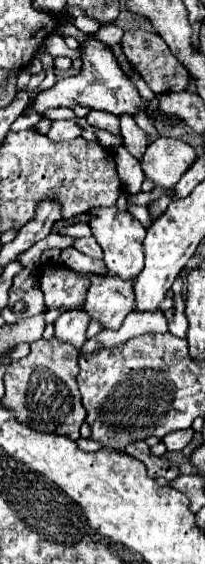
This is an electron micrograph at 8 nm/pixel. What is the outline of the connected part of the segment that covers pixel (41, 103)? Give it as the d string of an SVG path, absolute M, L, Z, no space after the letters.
M86 35L86 39L80 43L80 51L82 51L80 73L76 77L60 79L52 89L42 91L32 105L38 113L44 113L46 109L54 109L54 107L70 107L72 109L74 105L84 105L84 107L90 107L96 111L106 111L116 117L120 117L120 115L134 117L138 111L148 113L148 101L138 95L138 89L134 87L134 83L130 83L130 79L118 67L108 45L98 41L94 35Z

